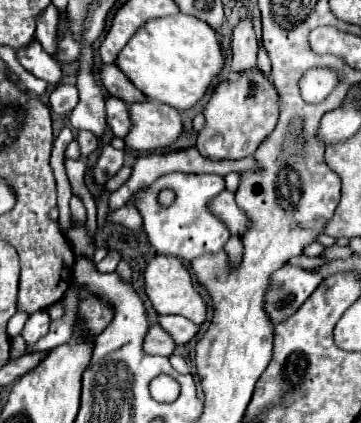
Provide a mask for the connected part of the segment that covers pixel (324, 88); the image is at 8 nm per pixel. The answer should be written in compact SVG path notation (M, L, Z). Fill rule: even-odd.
M314 67L300 79L300 95L302 99L308 99L308 103L322 103L338 83L340 77L334 69Z

